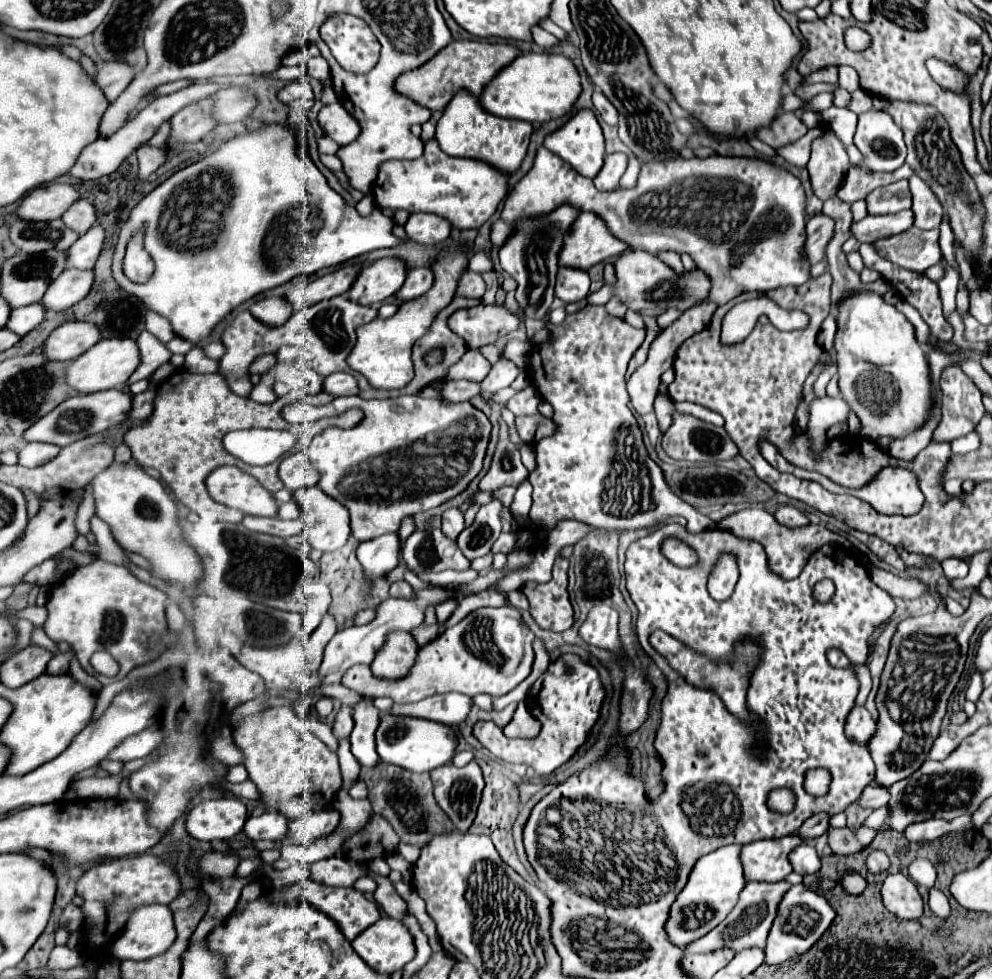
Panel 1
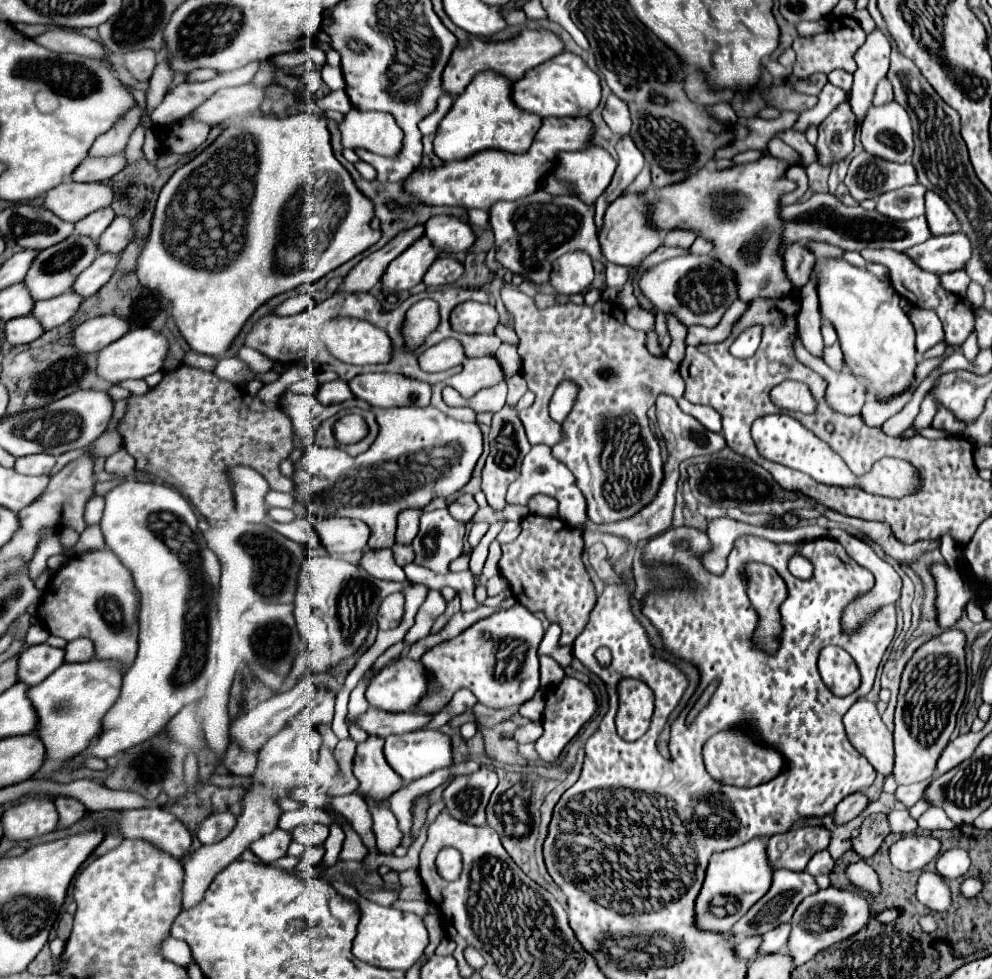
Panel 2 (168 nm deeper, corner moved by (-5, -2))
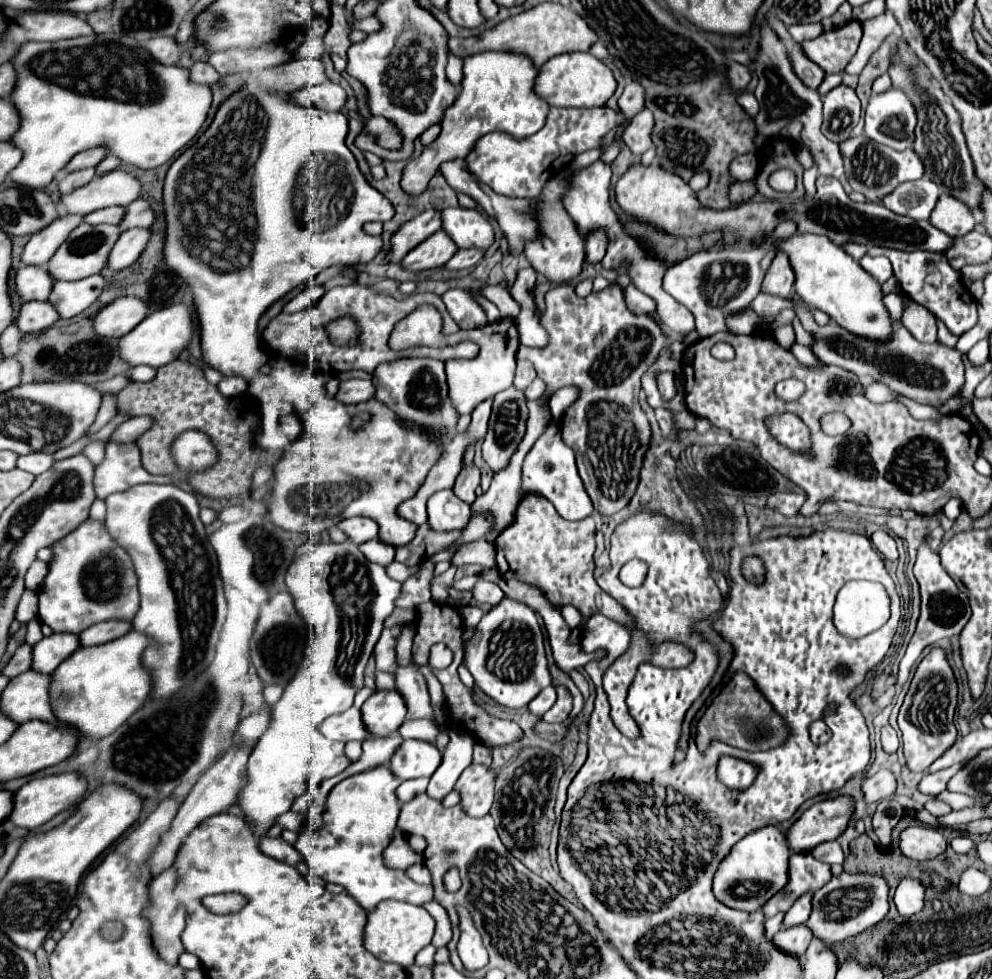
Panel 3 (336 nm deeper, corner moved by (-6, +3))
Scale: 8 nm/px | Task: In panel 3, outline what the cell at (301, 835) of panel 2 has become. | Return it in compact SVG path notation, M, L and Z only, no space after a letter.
M288 811L284 817L280 817L280 821L278 821L282 827L286 827L286 829L290 829L290 831L296 831L296 833L302 833L304 829L302 829L302 823L304 823L304 817L302 815L298 815L298 813L294 813L294 811Z

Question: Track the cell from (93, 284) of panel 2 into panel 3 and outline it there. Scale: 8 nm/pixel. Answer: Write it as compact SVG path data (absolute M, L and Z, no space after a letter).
M128 229L128 231L124 231L118 237L116 245L112 247L110 257L106 261L106 267L116 273L116 271L132 265L138 259L140 251L144 251L148 237L150 237L148 229Z

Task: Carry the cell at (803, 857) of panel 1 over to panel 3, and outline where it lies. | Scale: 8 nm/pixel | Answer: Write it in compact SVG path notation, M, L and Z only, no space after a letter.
M826 841L826 843L820 843L818 847L812 849L812 855L822 861L822 863L828 863L828 865L834 865L834 863L842 863L844 861L844 853L840 849L840 845L836 841Z

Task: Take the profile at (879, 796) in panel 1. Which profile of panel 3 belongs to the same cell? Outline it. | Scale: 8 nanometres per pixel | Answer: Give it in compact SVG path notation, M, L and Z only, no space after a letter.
M960 765L950 767L950 769L944 769L944 771L936 771L936 773L926 773L926 775L922 777L922 781L918 783L918 791L924 793L924 795L932 795L932 797L938 795L940 791L946 789L948 779L950 779L958 769L960 769Z

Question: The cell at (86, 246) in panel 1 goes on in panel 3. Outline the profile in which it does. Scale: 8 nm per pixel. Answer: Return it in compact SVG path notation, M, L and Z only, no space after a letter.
M136 199L134 203L130 203L126 207L126 215L120 221L120 231L128 231L132 227L140 227L140 229L148 229L154 221L154 213L150 209L150 205L142 199Z

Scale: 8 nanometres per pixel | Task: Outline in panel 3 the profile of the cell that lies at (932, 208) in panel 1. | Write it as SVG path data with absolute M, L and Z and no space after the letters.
M940 195L932 215L930 215L930 223L952 235L952 237L960 237L964 233L970 233L976 227L976 221L972 219L972 213L968 211L968 207L964 207L964 203L960 203L958 199L952 199L950 195Z

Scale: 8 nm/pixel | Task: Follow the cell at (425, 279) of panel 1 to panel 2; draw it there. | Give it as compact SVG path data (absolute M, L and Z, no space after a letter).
M437 258L435 264L427 270L423 284L427 288L453 284L461 278L461 274L463 274L463 262L459 262L455 258Z

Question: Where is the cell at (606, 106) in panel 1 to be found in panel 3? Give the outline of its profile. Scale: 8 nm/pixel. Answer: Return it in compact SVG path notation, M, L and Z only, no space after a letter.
M628 83L618 99L618 109L628 115L628 121L636 117L636 113L640 113L644 109L644 89L640 87L640 83Z

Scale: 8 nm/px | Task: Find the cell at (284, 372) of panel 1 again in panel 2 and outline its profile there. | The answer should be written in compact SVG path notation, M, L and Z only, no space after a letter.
M333 380L333 382L325 382L319 386L319 394L317 400L321 404L341 404L345 400L351 400L353 392L349 388L349 384L345 380Z

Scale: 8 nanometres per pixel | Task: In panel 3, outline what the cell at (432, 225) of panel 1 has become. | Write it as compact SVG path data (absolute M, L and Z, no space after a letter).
M448 207L442 211L442 229L444 233L460 247L478 247L486 249L494 243L494 229L478 209Z

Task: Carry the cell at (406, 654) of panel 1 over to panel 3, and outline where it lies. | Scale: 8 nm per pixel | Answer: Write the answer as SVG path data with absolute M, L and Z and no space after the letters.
M374 689L372 697L362 705L364 723L372 727L374 737L394 733L406 719L406 701L396 689Z

